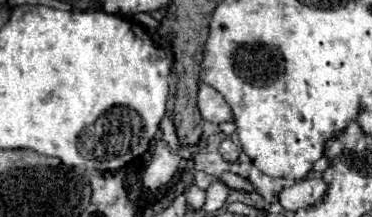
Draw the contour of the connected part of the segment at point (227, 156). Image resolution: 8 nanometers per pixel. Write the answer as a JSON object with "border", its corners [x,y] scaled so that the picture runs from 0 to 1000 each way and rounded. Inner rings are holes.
{"border":[[[616,631],[589,668],[589,705],[599,714],[599,733],[610,751],[637,751],[642,742],[642,677]]]}

